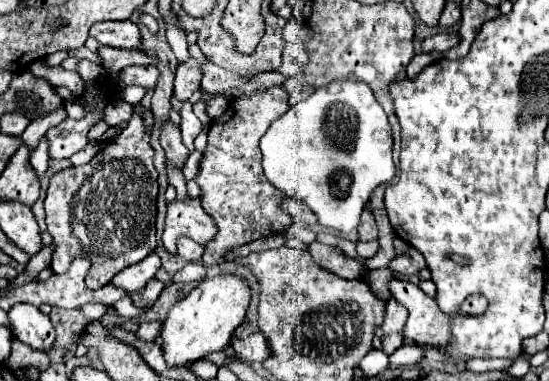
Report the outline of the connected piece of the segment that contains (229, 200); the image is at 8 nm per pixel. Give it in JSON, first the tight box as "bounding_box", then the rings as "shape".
{"bounding_box":[196,85,290,263],"shape":[[[282,85],[260,89],[250,97],[236,97],[226,113],[212,121],[208,133],[208,149],[200,161],[196,183],[200,187],[202,209],[216,221],[218,233],[206,243],[202,263],[220,263],[224,253],[234,245],[246,245],[250,241],[286,233],[290,217],[278,207],[284,195],[262,173],[262,153],[258,149],[260,137],[268,127],[290,109],[288,93]]]}

